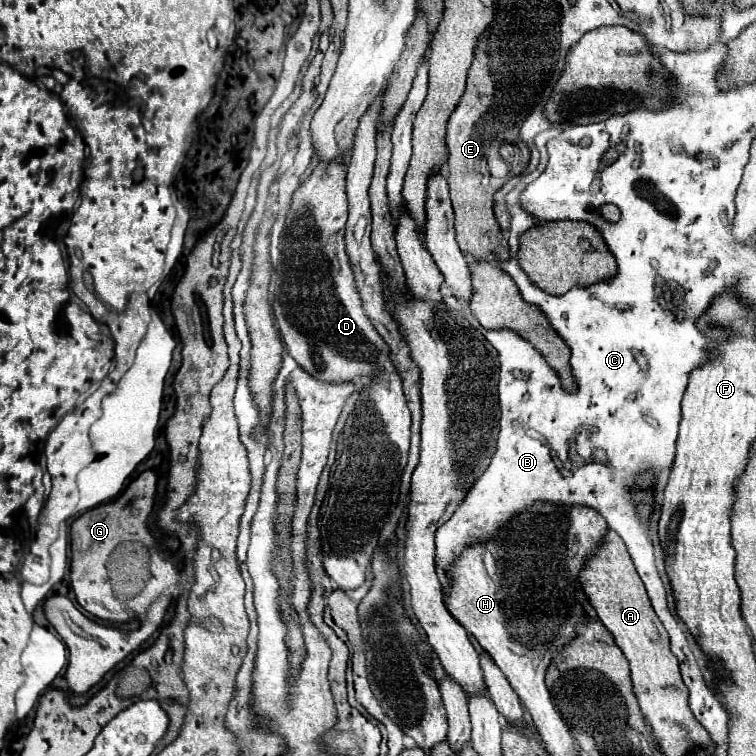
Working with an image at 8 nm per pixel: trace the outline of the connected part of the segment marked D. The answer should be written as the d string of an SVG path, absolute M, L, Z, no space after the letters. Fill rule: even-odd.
M337 158L337 160L329 160L329 162L317 162L311 170L311 174L307 176L307 180L295 190L293 194L293 202L291 202L291 208L287 212L287 220L285 220L285 228L281 232L281 244L279 244L279 250L281 250L281 270L283 270L283 276L279 278L279 288L277 288L277 296L275 296L275 302L273 302L273 310L275 310L275 318L277 318L277 324L279 324L279 332L283 336L283 342L287 344L287 350L289 354L295 358L295 362L309 374L313 376L315 380L319 382L351 382L355 378L361 378L361 376L373 376L377 372L381 372L385 368L385 364L389 362L389 346L387 342L381 338L379 332L375 332L375 326L371 324L371 320L367 318L365 310L363 310L363 304L361 304L361 296L355 288L355 276L353 276L353 270L351 270L351 264L349 264L349 256L347 256L347 250L345 250L345 224L347 224L347 194L345 194L345 176L347 176L347 164L343 162L343 158Z

